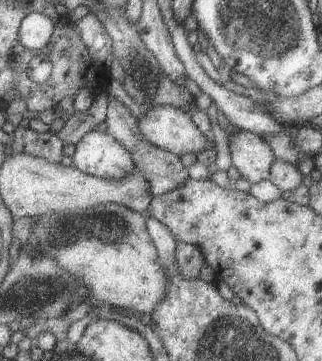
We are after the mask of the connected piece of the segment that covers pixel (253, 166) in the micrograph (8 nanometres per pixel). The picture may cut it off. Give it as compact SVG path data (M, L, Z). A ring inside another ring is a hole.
M236 128L236 132L229 134L229 137L231 164L238 169L242 178L246 181L249 180L252 185L261 180L270 178L270 170L275 160L275 156L266 140L256 133L238 128Z

